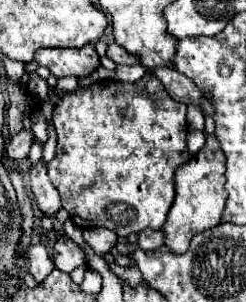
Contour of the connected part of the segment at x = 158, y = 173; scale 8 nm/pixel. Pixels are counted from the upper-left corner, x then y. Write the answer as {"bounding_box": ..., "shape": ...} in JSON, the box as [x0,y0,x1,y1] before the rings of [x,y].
{"bounding_box":[49,75,189,237],"shape":[[[143,75],[137,83],[121,83],[113,79],[97,81],[73,93],[61,93],[53,109],[53,123],[57,131],[57,153],[49,163],[49,177],[61,193],[63,209],[71,221],[81,227],[107,227],[119,237],[139,233],[147,227],[161,229],[173,205],[175,185],[173,173],[179,165],[189,161],[187,153],[187,107],[169,97],[163,83],[153,75]]]}

